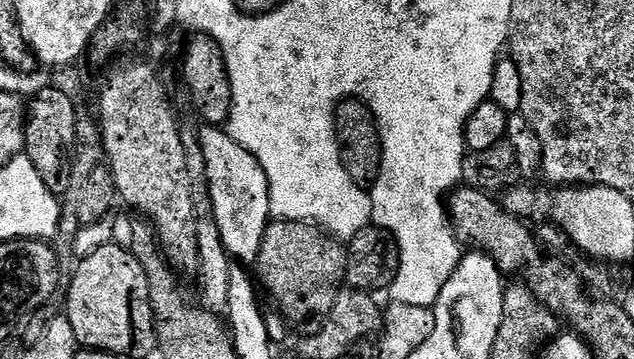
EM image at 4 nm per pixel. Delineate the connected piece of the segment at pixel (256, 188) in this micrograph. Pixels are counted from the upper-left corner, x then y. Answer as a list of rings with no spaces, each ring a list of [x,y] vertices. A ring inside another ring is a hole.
[[[201,126],[197,130],[205,161],[205,185],[213,207],[213,217],[222,244],[231,258],[245,266],[253,266],[262,239],[270,224],[269,185],[257,159],[237,138],[219,126]],[[237,258],[237,259],[236,259]]]

